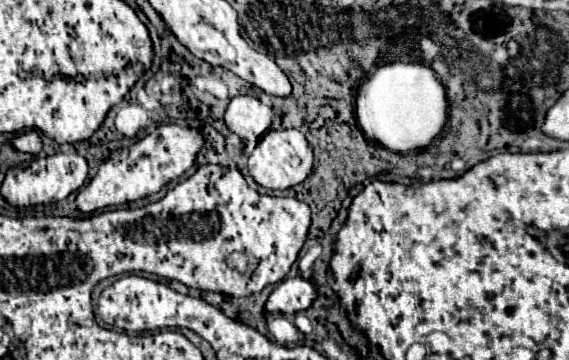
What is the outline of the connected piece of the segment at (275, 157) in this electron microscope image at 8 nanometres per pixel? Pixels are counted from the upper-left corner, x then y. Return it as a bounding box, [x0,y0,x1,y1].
[248,130,312,190]

